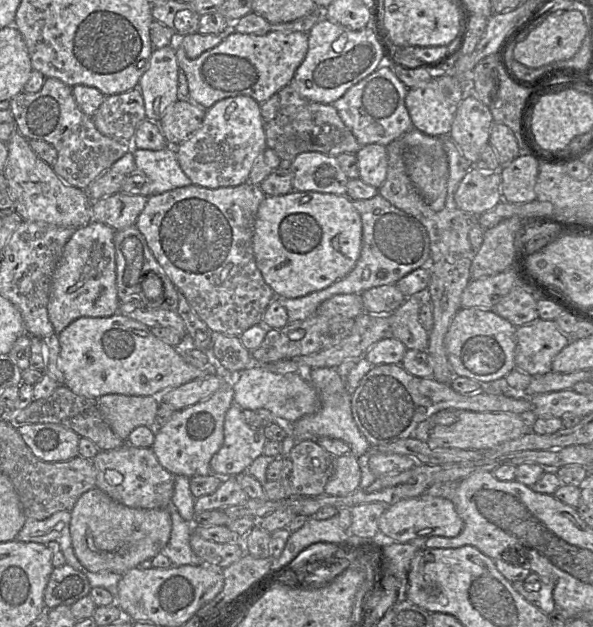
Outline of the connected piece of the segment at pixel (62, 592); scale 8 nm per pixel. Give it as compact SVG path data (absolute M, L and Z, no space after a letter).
M68 564L53 568L44 590L46 610L58 605L71 606L77 600L87 596L91 590L84 573Z

